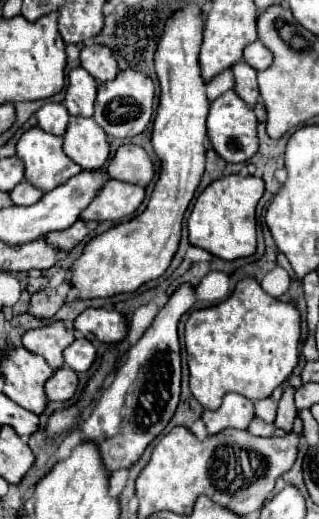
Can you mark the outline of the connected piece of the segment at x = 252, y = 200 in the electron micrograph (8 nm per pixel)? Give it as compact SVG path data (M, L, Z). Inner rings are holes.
M230 174L214 180L196 200L188 218L190 244L204 248L222 260L236 260L256 252L256 204L264 194L264 180L258 176Z

